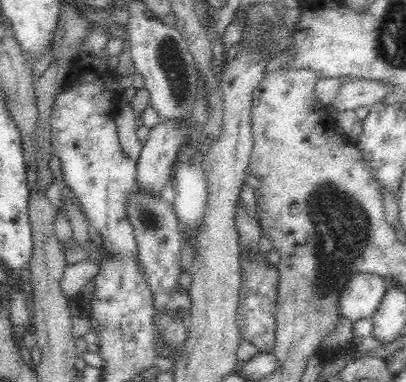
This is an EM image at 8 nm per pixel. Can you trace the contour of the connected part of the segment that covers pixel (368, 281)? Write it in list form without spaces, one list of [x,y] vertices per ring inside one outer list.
[[[368,273],[352,276],[339,295],[339,312],[352,321],[372,319],[386,295],[387,279]]]

